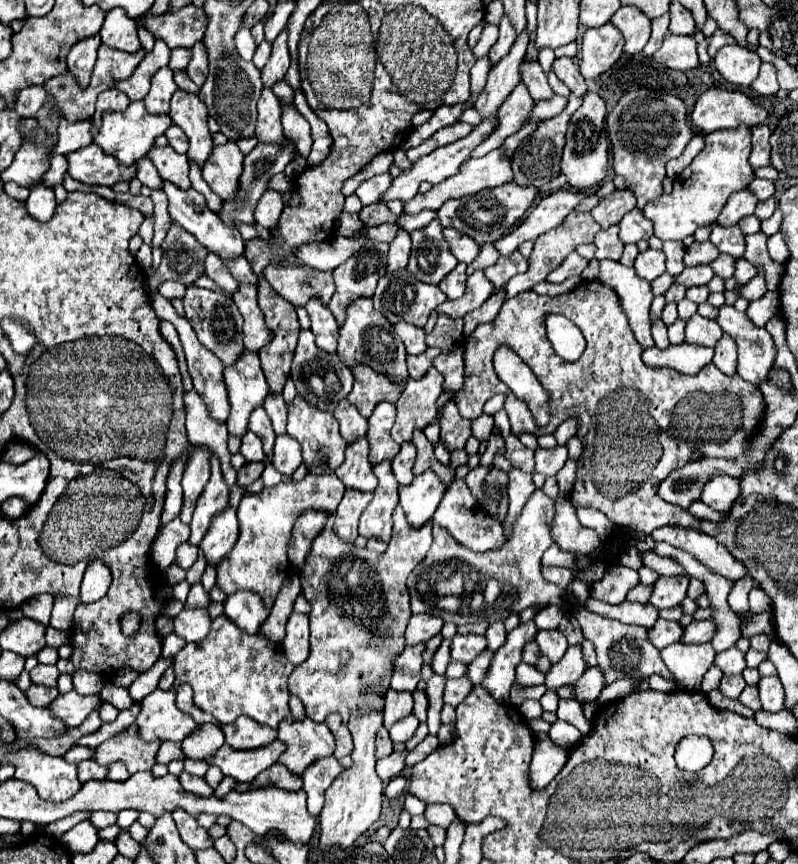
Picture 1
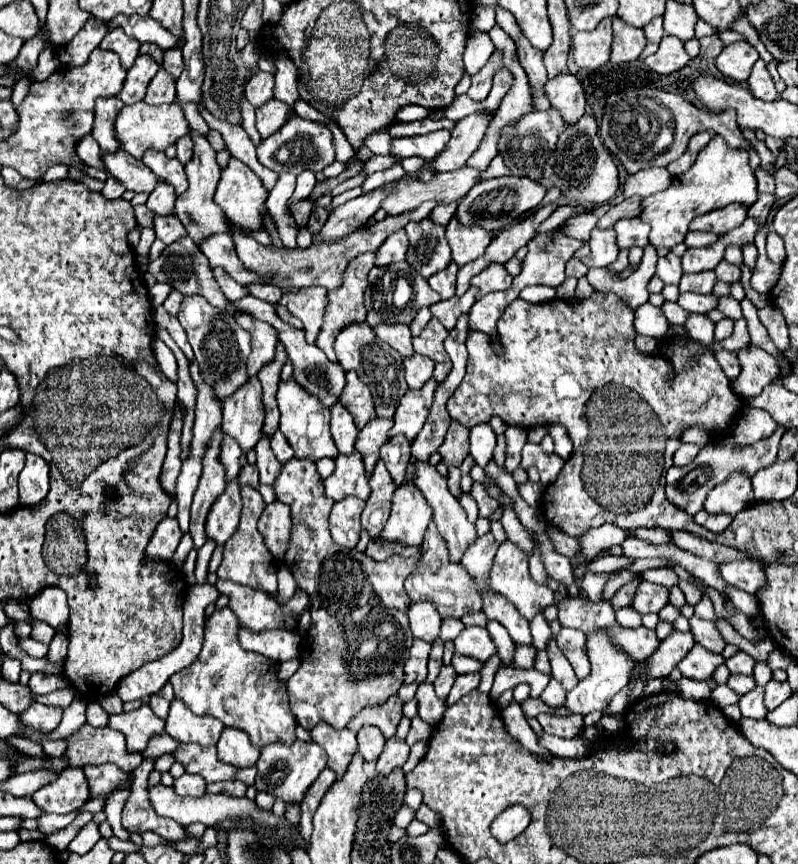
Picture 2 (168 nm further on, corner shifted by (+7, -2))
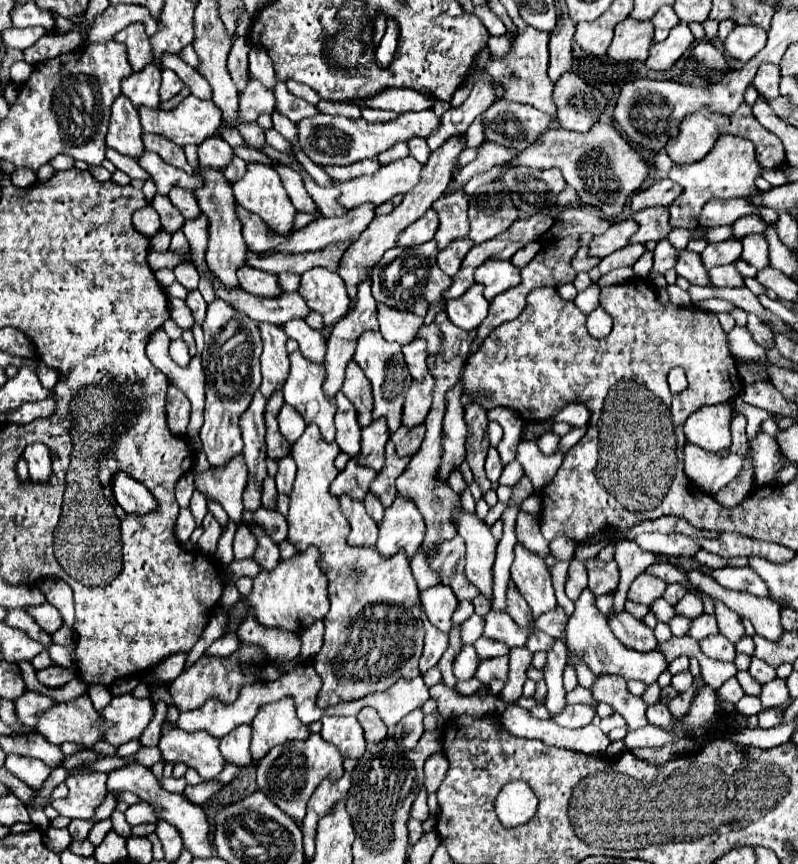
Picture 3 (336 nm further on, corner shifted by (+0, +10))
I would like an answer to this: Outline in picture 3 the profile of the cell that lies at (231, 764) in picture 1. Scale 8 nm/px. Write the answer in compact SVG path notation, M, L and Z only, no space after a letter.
M172 729L166 731L158 743L164 761L170 763L186 763L188 767L196 769L202 779L214 779L226 765L222 753L218 749L218 739L206 735L204 731L182 731Z

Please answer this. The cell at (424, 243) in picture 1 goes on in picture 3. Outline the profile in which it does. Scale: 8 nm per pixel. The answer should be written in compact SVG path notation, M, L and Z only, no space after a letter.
M454 191L450 195L444 195L442 199L436 199L432 203L432 209L438 215L438 231L434 235L436 243L438 243L438 251L446 249L454 239L466 237L468 235L468 197L464 195L464 191Z

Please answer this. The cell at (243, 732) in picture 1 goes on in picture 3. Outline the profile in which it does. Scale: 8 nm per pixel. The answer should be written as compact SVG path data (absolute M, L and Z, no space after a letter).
M238 725L234 731L230 731L226 737L220 739L220 753L228 763L236 765L252 765L252 753L250 753L250 725Z

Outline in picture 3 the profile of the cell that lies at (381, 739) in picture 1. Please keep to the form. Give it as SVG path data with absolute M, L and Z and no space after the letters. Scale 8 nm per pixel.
M366 707L358 713L358 721L364 729L364 737L368 743L380 743L382 739L388 737L388 729L386 725L382 723L380 715L372 709L372 707Z

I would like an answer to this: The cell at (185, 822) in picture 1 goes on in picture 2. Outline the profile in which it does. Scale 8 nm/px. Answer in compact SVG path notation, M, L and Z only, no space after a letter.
M144 759L140 766L133 771L131 795L129 795L125 811L123 811L123 827L133 833L153 831L169 841L187 839L185 829L179 823L157 815L149 803L148 778L154 769L154 762L155 760L152 759Z

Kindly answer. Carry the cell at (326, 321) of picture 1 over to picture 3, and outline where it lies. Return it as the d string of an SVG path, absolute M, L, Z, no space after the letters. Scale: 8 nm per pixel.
M314 267L302 273L298 293L306 299L310 309L324 317L326 327L334 325L350 309L350 297L336 271Z

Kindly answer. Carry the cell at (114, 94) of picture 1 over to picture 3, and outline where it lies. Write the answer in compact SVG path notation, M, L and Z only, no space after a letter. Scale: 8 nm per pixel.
M118 95L118 99L112 103L106 145L130 157L140 157L144 151L138 111L124 95Z

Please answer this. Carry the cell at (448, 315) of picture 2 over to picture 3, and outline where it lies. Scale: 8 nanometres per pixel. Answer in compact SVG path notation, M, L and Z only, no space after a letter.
M474 283L462 297L446 301L448 319L464 331L476 329L488 315L488 301L482 295L482 285Z

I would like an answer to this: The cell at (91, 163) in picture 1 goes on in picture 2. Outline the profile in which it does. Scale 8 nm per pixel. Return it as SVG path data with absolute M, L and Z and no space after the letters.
M127 151L103 155L103 163L105 163L105 171L111 177L121 181L127 189L135 193L151 193L159 183L159 177Z

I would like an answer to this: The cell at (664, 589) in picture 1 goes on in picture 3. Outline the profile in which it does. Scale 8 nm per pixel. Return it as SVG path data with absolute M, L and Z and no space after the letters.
M638 575L630 589L628 589L628 599L634 601L634 603L644 603L644 605L652 605L656 599L662 597L664 589L666 589L666 581L660 579L660 577L654 577L654 575Z

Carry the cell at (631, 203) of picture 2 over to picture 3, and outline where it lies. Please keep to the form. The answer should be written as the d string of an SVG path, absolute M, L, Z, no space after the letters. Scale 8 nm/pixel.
M658 179L652 187L638 191L630 197L630 211L636 213L646 207L656 207L656 205L670 205L678 195L682 193L682 187L672 183L670 179Z

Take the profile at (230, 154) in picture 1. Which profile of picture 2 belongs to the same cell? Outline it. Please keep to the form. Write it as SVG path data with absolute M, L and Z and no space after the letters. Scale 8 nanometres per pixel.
M229 159L229 165L221 171L221 181L215 193L215 203L227 213L227 219L241 229L247 231L261 231L265 219L265 201L269 191L261 183L261 179L239 159Z

